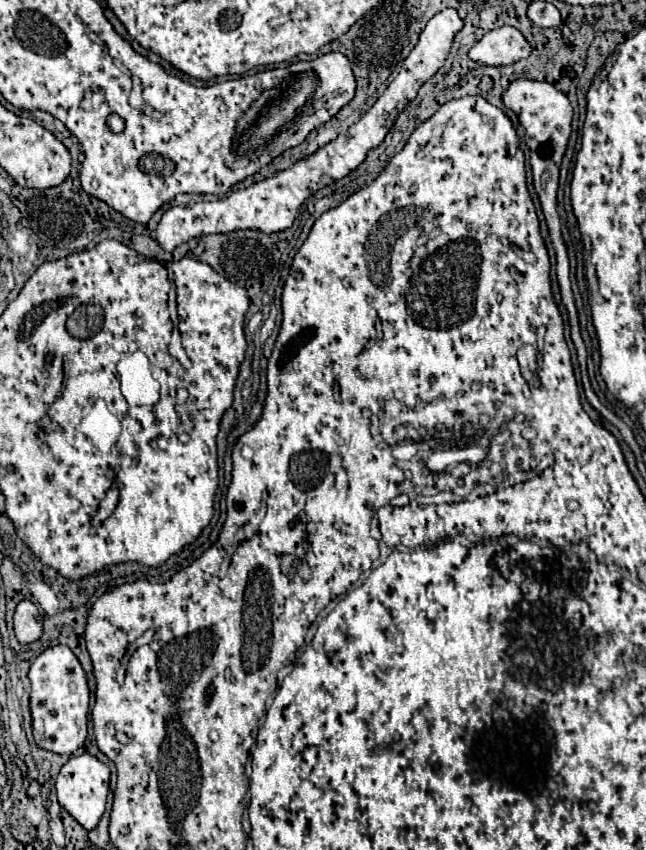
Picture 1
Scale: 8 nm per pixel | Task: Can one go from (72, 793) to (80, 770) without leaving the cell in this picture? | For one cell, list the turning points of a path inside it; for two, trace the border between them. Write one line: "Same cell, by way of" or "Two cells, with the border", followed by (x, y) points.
Same cell, by way of (77, 783)

